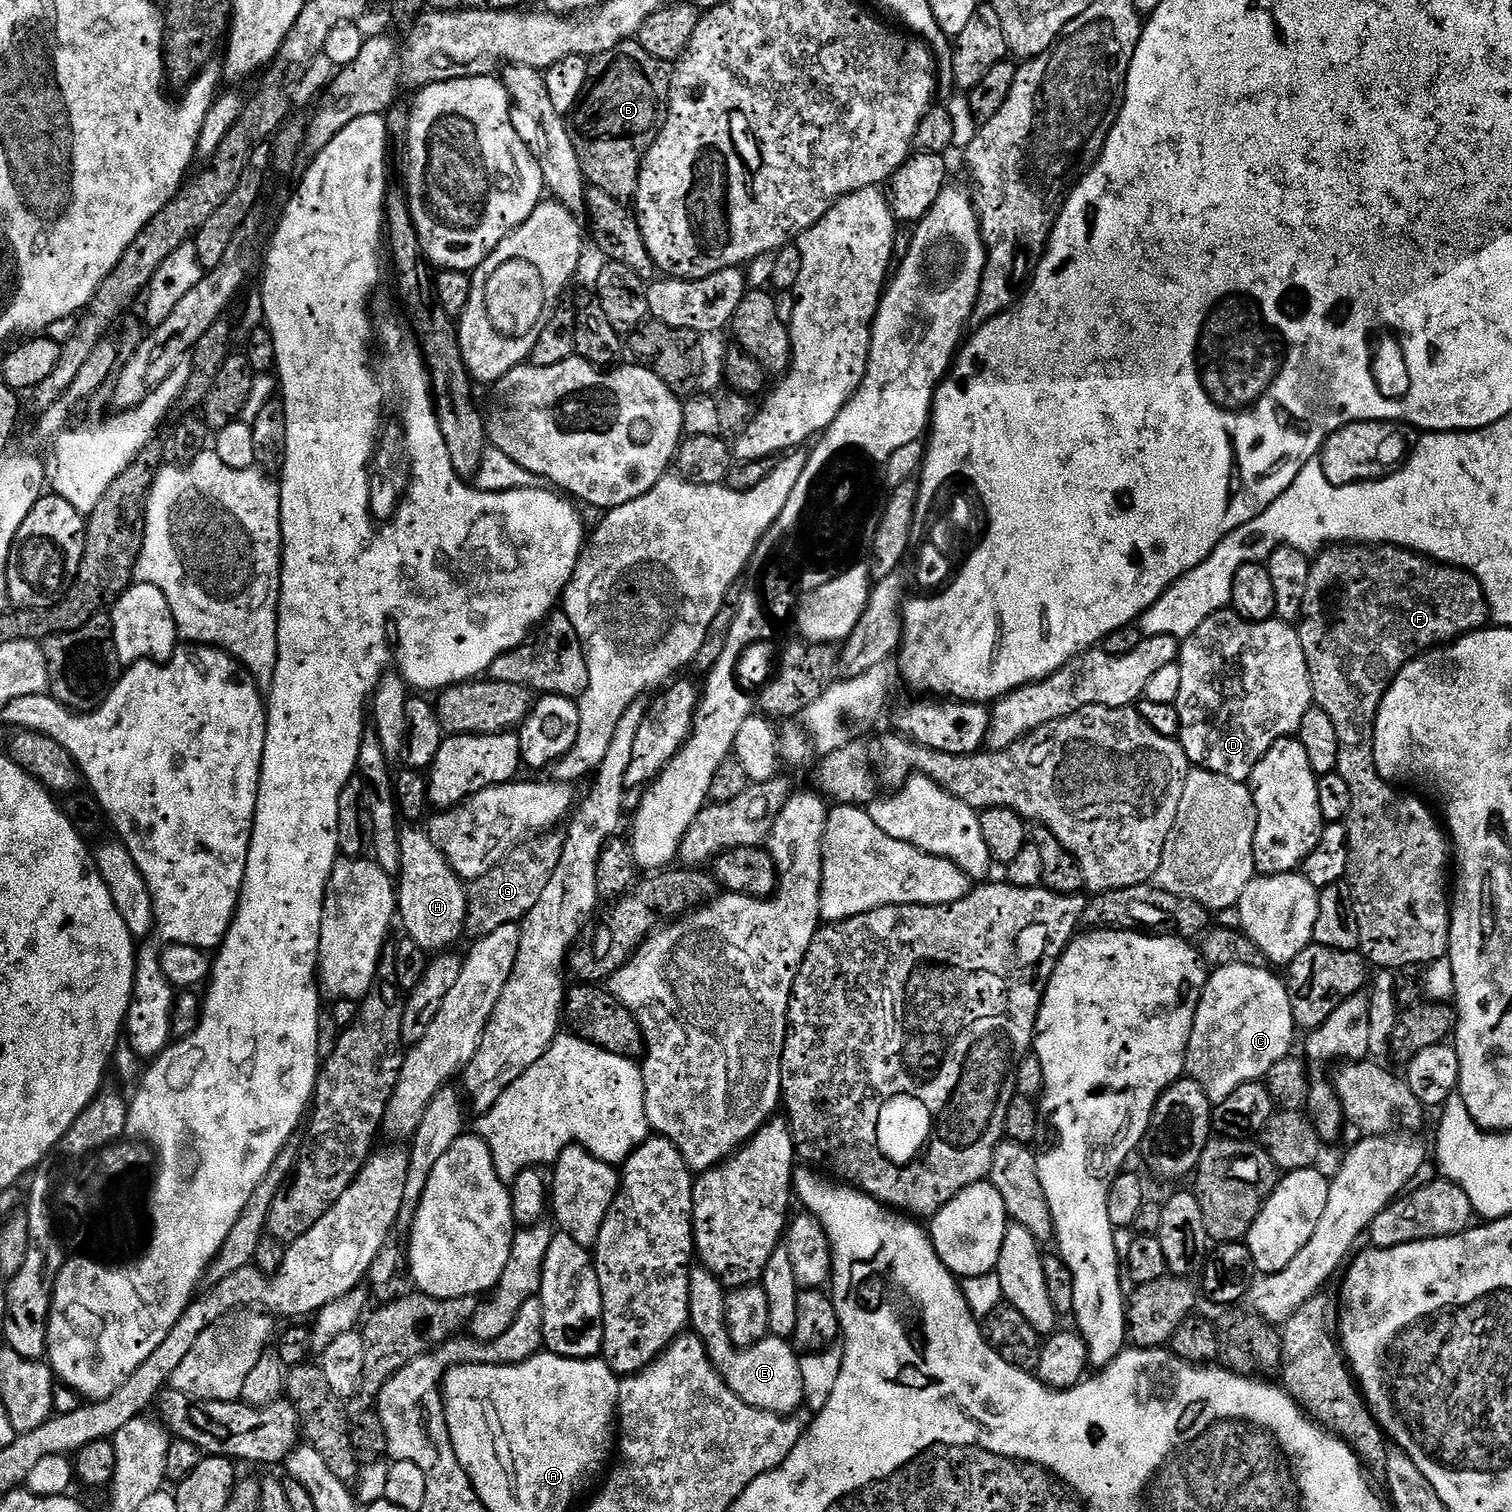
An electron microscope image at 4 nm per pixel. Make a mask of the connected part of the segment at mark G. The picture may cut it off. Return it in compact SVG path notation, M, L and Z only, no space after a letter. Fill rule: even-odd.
M552 830L517 844L485 876L467 885L467 935L472 935L472 938L485 936L498 930L498 926L523 920L527 912L534 910L534 902L542 898L542 890L546 890L546 882L550 882L550 874L558 870L558 862L562 858L564 836L558 833L559 831Z

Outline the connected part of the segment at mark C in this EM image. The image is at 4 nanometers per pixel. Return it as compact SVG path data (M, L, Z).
M1222 965L1217 967L1215 971L1209 975L1208 981L1206 982L1204 993L1202 994L1200 1005L1198 1006L1196 1017L1194 1018L1192 1033L1190 1034L1186 1072L1191 1079L1198 1081L1198 1083L1204 1087L1206 1094L1212 1100L1213 1105L1220 1105L1228 1095L1233 1094L1234 1090L1238 1090L1238 1088L1243 1084L1263 1081L1270 1068L1293 1051L1292 1035L1297 1035L1298 1029L1296 1027L1296 1020L1292 1017L1292 1007L1290 1006L1290 994L1288 993L1288 986L1283 979L1280 981L1274 973L1268 971L1269 969L1267 967L1255 968L1252 965Z

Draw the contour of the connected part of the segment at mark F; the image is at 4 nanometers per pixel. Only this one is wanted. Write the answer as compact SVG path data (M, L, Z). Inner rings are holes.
M1342 546L1335 552L1337 554L1332 558L1334 572L1329 576L1326 584L1318 586L1321 597L1317 602L1306 607L1304 615L1298 621L1298 631L1302 650L1305 651L1306 666L1309 667L1314 702L1324 702L1320 690L1338 690L1338 692L1332 692L1330 696L1326 696L1326 706L1354 706L1354 710L1352 708L1346 710L1346 712L1350 712L1350 714L1344 714L1346 722L1368 722L1370 718L1376 718L1378 710L1382 706L1382 698L1388 693L1388 688L1394 682L1394 678L1411 660L1416 660L1425 652L1445 647L1452 641L1467 635L1468 632L1476 632L1479 628L1485 627L1490 620L1490 609L1488 599L1485 598L1482 586L1476 576L1462 568L1453 568L1447 564L1429 560L1427 556L1422 556L1419 552L1410 552L1406 548L1395 546Z

